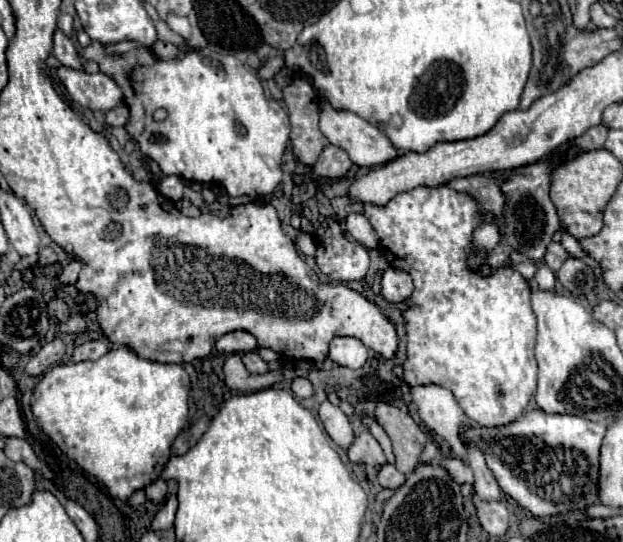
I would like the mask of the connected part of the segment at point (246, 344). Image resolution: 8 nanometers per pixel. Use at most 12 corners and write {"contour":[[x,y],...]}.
{"contour":[[247,331],[225,333],[215,347],[221,353],[247,353],[257,339]]}

